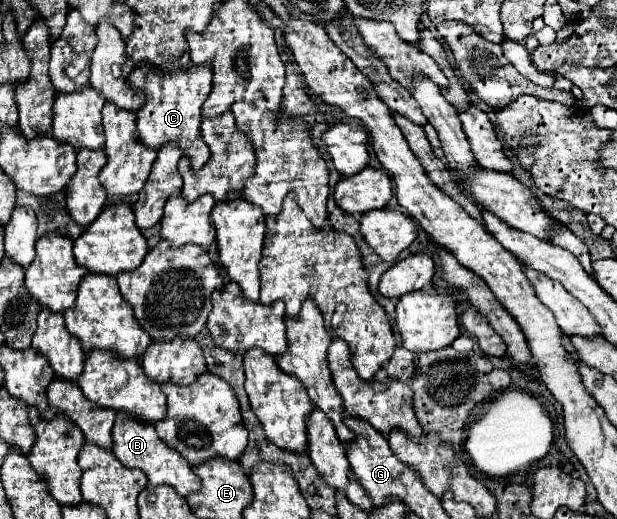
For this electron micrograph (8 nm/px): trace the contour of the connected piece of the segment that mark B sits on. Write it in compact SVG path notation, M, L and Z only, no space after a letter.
M117 413L115 425L113 425L113 453L115 457L127 467L127 469L141 469L149 485L169 485L173 487L181 497L187 497L191 493L197 493L201 487L199 477L195 477L193 469L175 453L173 449L167 449L159 435L155 433L153 425L139 425L135 417L127 417L125 413Z

